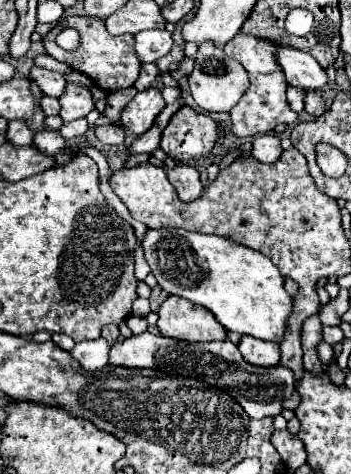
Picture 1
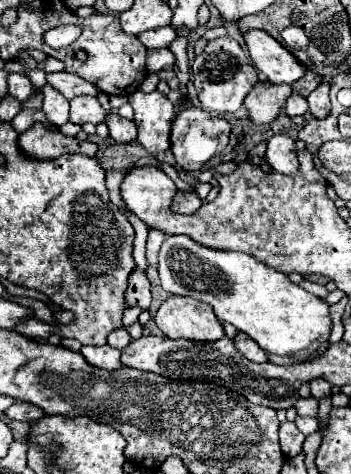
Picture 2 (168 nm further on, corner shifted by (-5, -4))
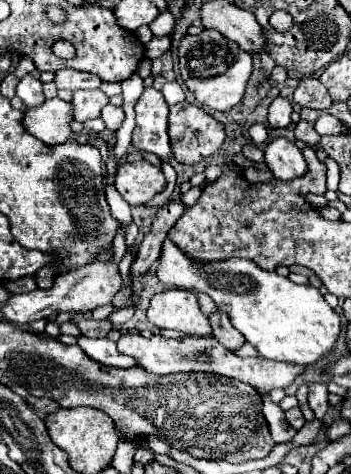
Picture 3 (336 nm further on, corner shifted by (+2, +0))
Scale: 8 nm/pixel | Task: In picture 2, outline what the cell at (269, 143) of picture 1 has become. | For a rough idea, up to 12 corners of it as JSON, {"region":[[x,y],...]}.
{"region":[[288,135],[268,139],[268,165],[282,173],[298,171],[296,143]]}

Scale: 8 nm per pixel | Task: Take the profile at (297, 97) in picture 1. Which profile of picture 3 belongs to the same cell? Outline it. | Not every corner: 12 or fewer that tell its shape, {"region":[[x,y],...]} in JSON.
{"region":[[277,97],[269,107],[269,125],[291,123],[291,103]]}

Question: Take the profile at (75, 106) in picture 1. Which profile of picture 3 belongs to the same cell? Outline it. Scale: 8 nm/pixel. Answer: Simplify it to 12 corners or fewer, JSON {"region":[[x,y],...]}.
{"region":[[101,89],[73,93],[73,119],[99,117],[109,103]]}

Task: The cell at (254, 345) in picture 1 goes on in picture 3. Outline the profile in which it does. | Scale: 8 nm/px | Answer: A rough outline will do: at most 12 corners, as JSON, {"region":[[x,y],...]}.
{"region":[[225,313],[209,317],[215,337],[229,351],[243,347],[245,337]]}

